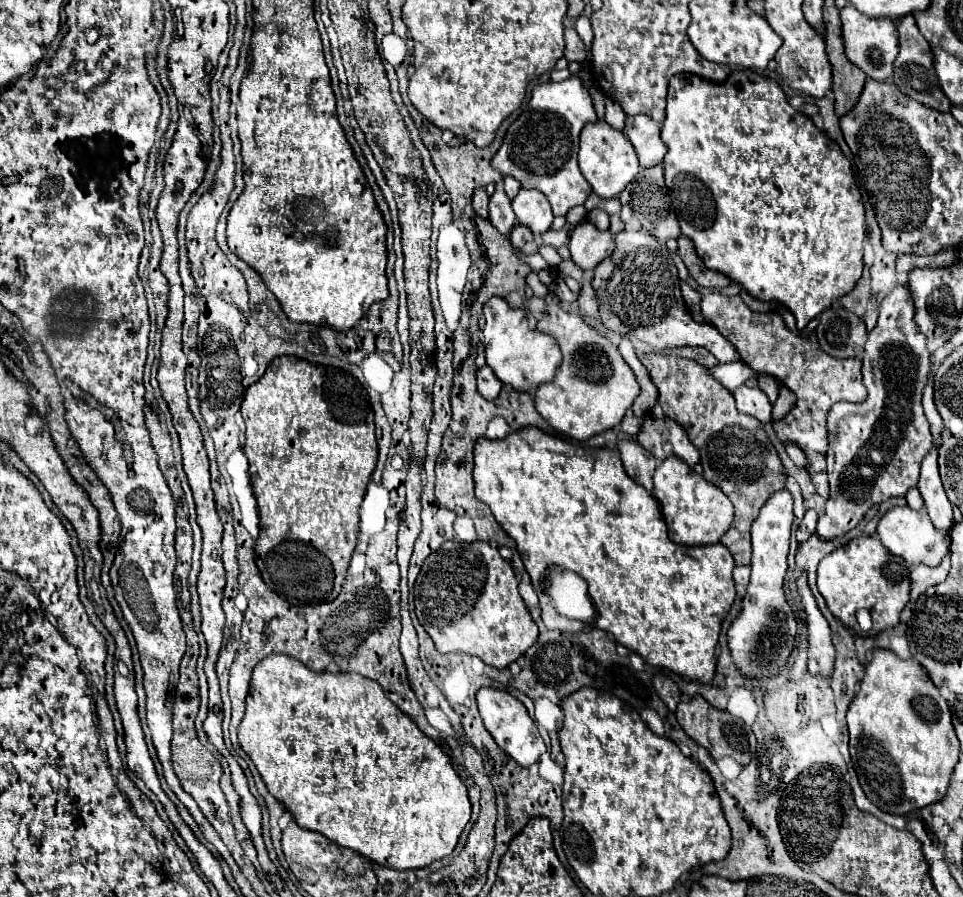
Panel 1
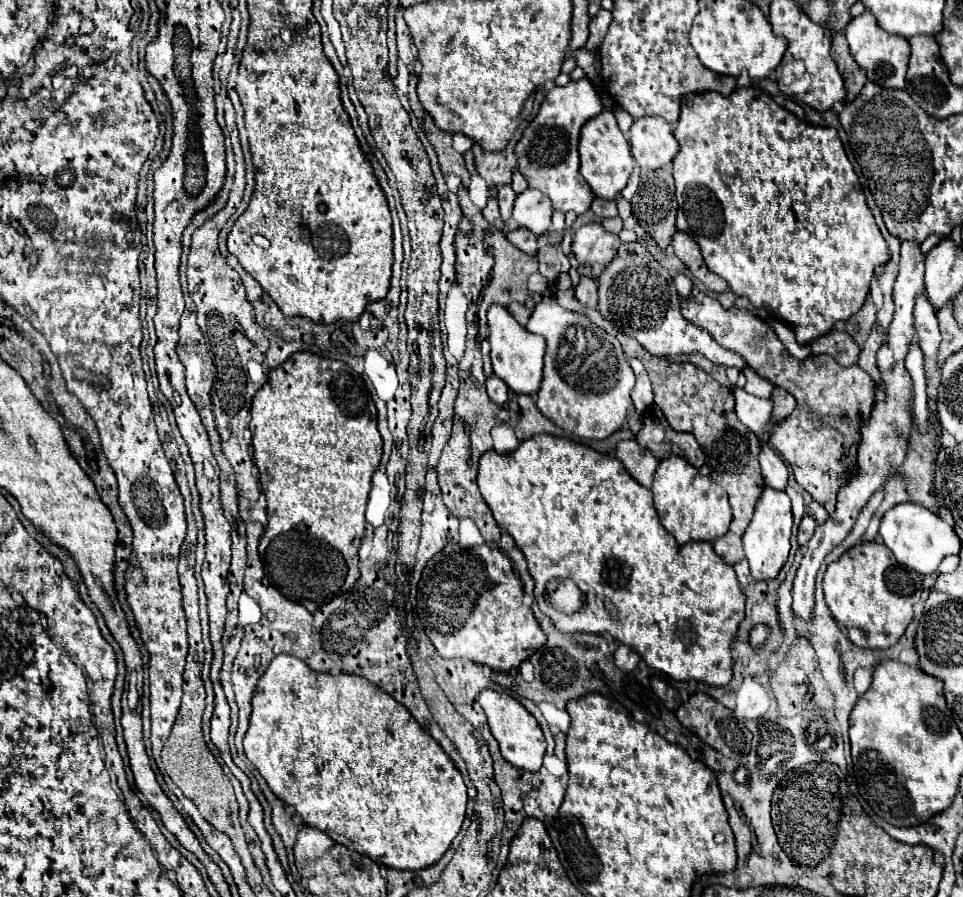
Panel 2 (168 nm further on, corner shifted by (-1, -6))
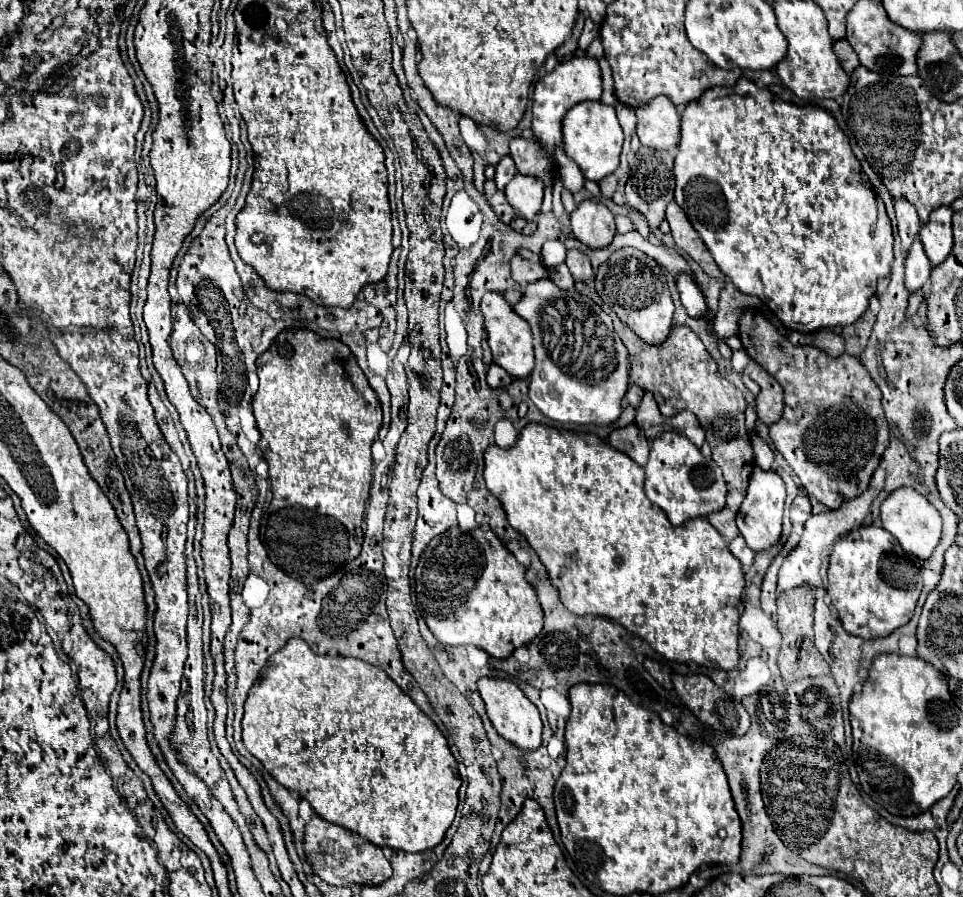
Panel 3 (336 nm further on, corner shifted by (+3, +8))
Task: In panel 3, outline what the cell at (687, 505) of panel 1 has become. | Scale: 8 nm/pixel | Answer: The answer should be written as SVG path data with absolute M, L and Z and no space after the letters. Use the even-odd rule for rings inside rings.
M664 432L650 442L650 460L646 470L646 496L650 502L660 506L674 526L682 526L692 518L706 518L724 506L726 502L726 482L722 470L714 460L702 456L702 452L686 438L674 432Z

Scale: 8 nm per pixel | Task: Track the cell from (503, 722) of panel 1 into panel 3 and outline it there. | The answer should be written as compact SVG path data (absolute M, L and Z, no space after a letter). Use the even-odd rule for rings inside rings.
M480 678L478 692L486 704L486 712L488 712L492 726L504 740L512 742L514 746L518 746L522 750L536 750L540 746L542 720L540 720L538 708L524 696L524 692L516 684L512 684L508 680L498 680L498 678Z

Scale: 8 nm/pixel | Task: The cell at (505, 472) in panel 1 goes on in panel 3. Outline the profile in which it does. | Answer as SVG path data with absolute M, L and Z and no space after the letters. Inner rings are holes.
M530 422L524 426L520 432L516 444L512 448L500 448L500 446L490 446L484 452L484 480L488 490L500 500L506 518L514 530L518 530L530 548L538 554L540 562L548 570L550 582L556 586L560 594L560 602L578 616L604 616L610 620L616 620L630 632L638 634L642 640L646 640L654 652L658 652L662 658L672 660L672 662L696 662L706 668L720 668L720 670L732 670L738 664L738 618L740 618L740 606L742 606L742 592L744 592L744 574L740 562L732 556L728 550L728 544L724 538L712 530L714 526L704 520L704 518L692 518L684 522L684 526L674 528L666 514L652 504L646 494L644 494L644 468L638 466L632 458L628 458L624 452L612 448L604 440L600 440L596 434L588 432L572 432L572 430L558 430L546 424L536 424Z

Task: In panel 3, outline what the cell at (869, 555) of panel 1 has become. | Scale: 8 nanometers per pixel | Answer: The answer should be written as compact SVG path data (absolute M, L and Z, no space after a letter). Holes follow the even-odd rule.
M860 526L846 534L830 556L828 596L838 610L846 632L864 640L888 636L904 626L920 596L920 564L906 554L896 538L878 526Z

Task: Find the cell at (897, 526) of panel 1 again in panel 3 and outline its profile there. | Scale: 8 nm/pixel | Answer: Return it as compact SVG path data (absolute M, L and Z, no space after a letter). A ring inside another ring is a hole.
M912 488L894 490L880 506L880 520L882 520L882 528L894 534L894 538L900 542L904 552L916 558L930 558L942 534L940 512L922 494L916 494L916 490Z

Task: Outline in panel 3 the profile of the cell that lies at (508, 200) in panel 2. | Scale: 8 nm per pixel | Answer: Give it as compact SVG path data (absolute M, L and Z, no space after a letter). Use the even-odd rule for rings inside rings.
M504 156L504 158L500 160L500 164L496 166L496 178L494 178L494 182L496 182L498 190L504 192L506 184L508 184L516 174L518 174L518 170L516 170L512 158L510 158L510 156Z

